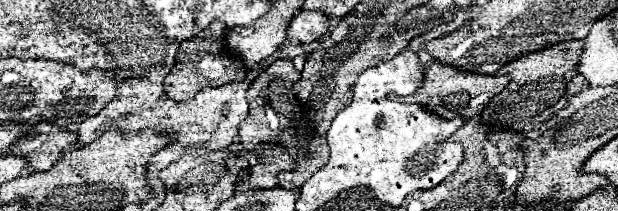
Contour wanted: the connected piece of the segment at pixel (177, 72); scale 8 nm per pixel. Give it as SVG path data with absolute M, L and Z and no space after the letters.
M216 20L216 24L212 24L212 28L204 32L204 36L196 36L196 40L184 40L184 44L180 44L180 52L176 52L176 66L170 70L170 76L162 82L164 94L170 100L184 102L196 96L196 92L200 92L204 86L222 86L228 82L244 80L246 66L238 60L228 58L228 54L224 52L222 40L226 32L228 32L228 24L224 24L224 20Z

